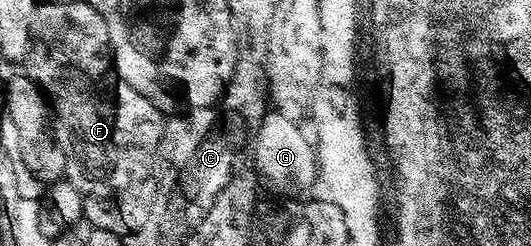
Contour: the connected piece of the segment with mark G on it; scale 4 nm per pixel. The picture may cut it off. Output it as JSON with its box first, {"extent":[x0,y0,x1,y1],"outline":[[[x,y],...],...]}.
{"extent":[253,110,319,196],"outline":[[[276,110],[266,111],[263,122],[259,126],[257,143],[253,145],[253,162],[255,171],[273,192],[281,196],[301,196],[319,180],[317,153],[312,139],[305,137],[302,125],[290,116],[284,116]]]}

